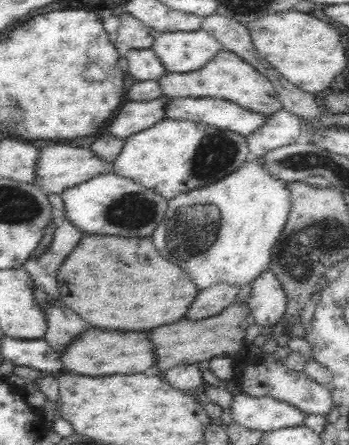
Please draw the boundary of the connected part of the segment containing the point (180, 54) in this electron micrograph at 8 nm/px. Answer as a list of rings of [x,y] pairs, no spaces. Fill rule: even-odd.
[[[202,28],[198,31],[161,32],[152,44],[167,72],[185,74],[206,65],[222,44]]]

